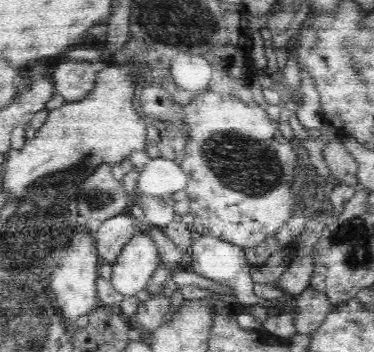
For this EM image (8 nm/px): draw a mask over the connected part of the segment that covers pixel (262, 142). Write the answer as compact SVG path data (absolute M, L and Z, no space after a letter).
M152 84L142 88L135 101L139 112L148 120L173 122L181 114L181 120L189 126L189 139L181 168L188 176L185 191L191 201L188 214L188 219L192 222L190 228L202 236L210 235L244 249L254 248L269 236L275 236L293 217L296 190L292 185L296 177L297 155L290 140L280 132L279 123L272 121L266 111L262 111L252 99L218 95L217 91L212 93L212 89L198 93L187 105L180 105L165 96L162 88Z

